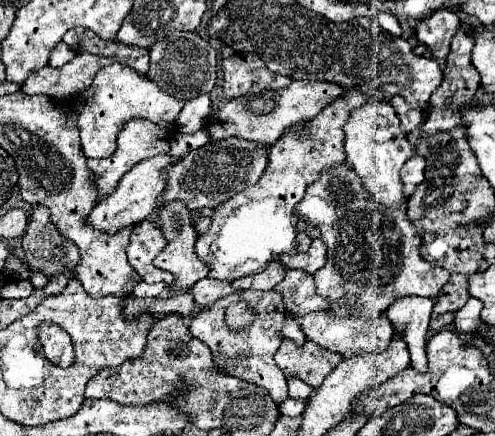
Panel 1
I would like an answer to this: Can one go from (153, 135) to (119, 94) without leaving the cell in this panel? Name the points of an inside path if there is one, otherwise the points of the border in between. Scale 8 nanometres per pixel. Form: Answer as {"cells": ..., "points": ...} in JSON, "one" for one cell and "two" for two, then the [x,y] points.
{"cells":"two","points":[[88,158],[109,158],[116,151],[116,140],[119,131],[131,119],[148,119],[157,125],[163,126],[163,129],[168,128],[170,130]]}

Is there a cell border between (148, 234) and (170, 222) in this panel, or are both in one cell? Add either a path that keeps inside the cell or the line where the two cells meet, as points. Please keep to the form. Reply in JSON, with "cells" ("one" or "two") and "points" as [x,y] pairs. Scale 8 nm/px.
{"cells":"two","points":[[158,224],[162,236],[165,236],[168,243],[163,252],[155,257],[154,264],[159,269],[171,272],[174,275],[172,287]]}

